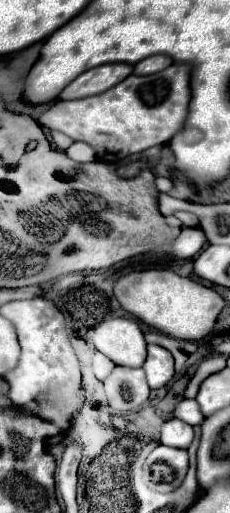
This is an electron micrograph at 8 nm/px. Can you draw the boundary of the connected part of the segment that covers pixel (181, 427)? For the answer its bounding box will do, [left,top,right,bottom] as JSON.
[160,419,194,449]

